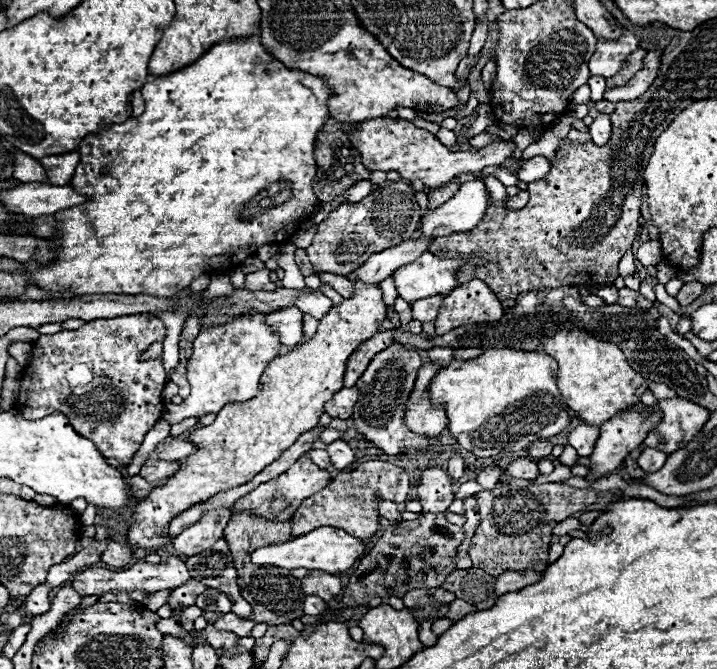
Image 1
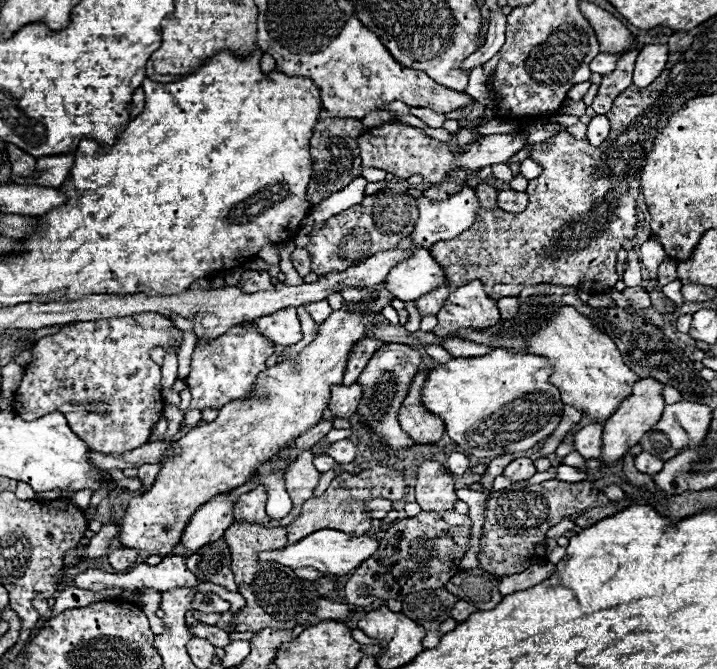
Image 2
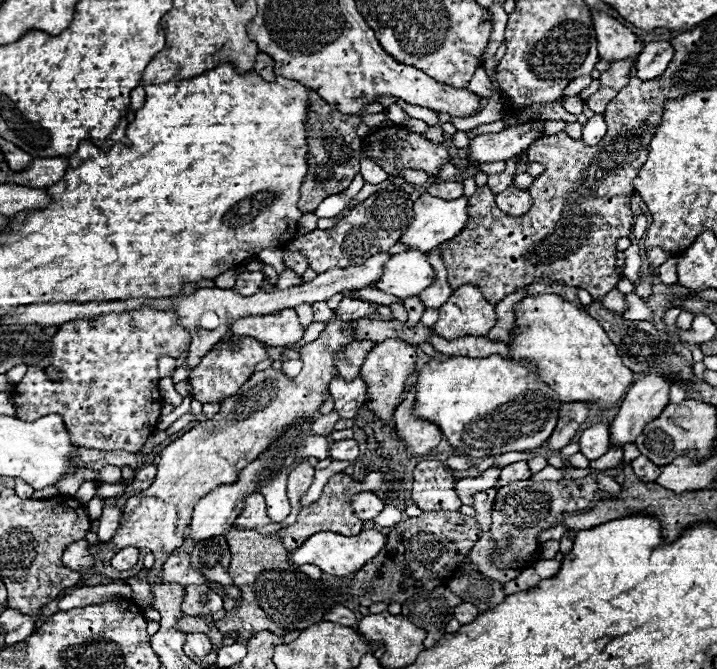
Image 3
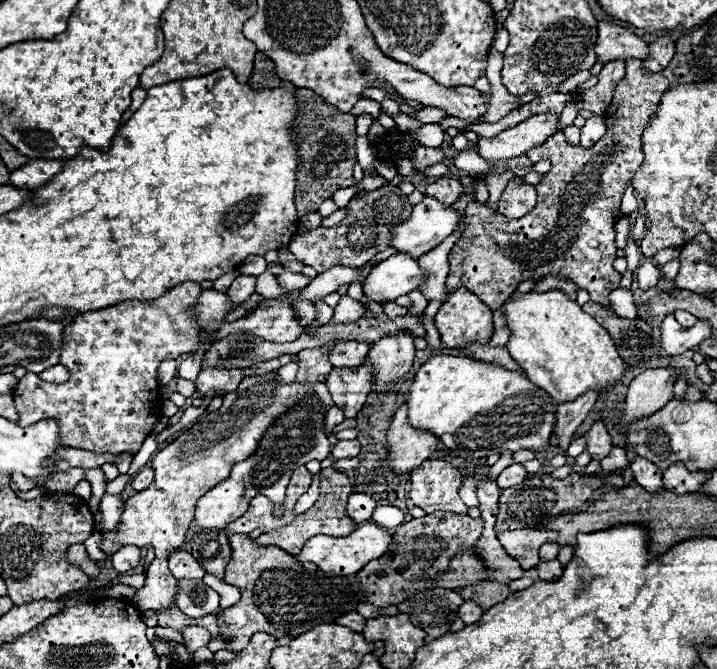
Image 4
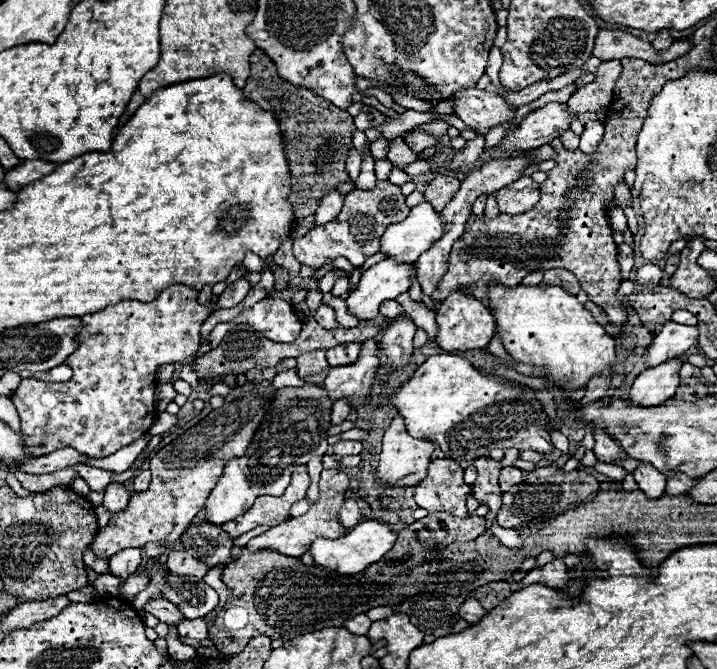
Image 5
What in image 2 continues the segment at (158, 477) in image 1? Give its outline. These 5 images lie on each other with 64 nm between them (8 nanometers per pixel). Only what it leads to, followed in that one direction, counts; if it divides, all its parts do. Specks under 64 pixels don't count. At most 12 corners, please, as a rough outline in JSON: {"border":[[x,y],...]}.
{"border":[[162,464],[140,466],[138,478],[152,486]]}

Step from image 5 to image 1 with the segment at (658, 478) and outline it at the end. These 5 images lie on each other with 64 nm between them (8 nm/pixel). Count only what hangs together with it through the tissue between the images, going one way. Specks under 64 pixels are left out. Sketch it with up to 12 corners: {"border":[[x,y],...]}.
{"border":[[646,448],[638,464],[644,472],[656,472],[666,462],[662,450]]}

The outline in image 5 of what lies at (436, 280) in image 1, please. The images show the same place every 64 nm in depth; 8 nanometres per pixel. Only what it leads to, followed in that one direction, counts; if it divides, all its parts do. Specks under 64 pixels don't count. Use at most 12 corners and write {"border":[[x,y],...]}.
{"border":[[386,258],[370,266],[348,308],[372,320],[380,302],[412,286],[412,264]]}

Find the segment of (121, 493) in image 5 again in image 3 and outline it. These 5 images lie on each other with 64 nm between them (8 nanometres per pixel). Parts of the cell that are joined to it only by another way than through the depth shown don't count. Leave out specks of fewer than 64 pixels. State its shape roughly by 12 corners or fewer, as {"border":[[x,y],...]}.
{"border":[[104,506],[98,528],[100,546],[114,538],[122,512]]}

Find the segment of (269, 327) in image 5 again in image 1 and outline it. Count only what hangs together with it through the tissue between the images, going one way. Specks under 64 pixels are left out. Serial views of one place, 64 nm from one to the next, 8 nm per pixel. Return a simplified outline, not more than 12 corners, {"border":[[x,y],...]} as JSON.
{"border":[[276,310],[268,324],[280,342],[296,346],[302,340],[302,312]]}

